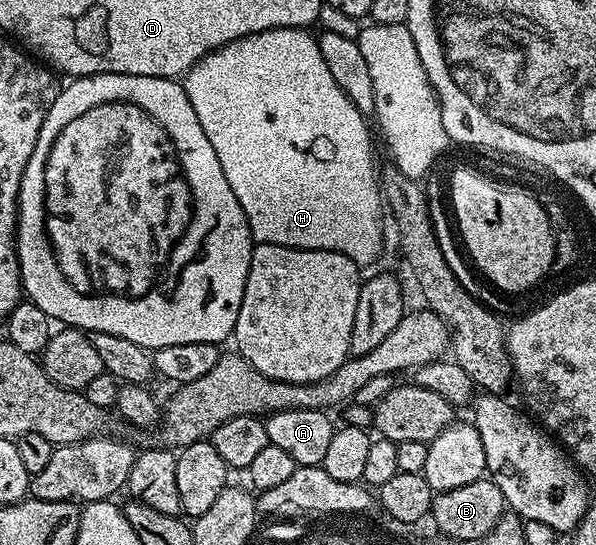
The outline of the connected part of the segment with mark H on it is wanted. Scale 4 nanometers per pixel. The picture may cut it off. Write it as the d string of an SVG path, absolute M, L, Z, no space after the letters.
M303 28L303 29L271 29L271 30L270 30L270 31L262 31L262 32L261 32L261 33L255 33L255 34L254 34L254 35L246 35L246 36L245 36L245 37L243 37L243 38L242 38L242 39L234 39L234 40L233 40L233 41L231 41L231 42L230 42L230 43L226 43L226 44L225 44L225 45L224 45L224 46L223 46L223 47L221 47L221 48L220 48L220 49L213 49L213 50L212 50L212 52L210 52L210 53L207 53L207 54L206 54L206 55L205 55L205 56L204 56L204 58L202 58L202 59L201 59L201 60L200 60L200 61L199 61L199 63L198 63L198 64L196 64L196 65L194 65L194 66L192 66L192 68L191 68L191 69L189 69L189 70L188 70L188 72L187 72L187 73L185 73L185 74L184 74L184 76L183 76L183 78L182 78L182 84L183 84L183 86L184 86L184 90L185 90L185 91L186 91L186 95L187 95L187 96L188 96L188 98L189 98L189 99L190 99L190 104L191 104L191 105L193 105L193 106L194 106L194 115L198 115L198 123L202 123L202 131L206 131L206 139L210 139L210 143L211 143L211 144L212 144L212 146L213 146L213 147L214 147L214 155L218 155L218 163L222 163L222 175L226 175L226 183L230 183L230 191L234 191L234 195L235 195L235 197L237 197L237 199L238 199L238 203L242 203L242 211L243 211L243 212L244 212L244 214L245 214L245 215L246 215L246 219L247 219L247 220L248 220L248 226L249 226L249 227L250 227L250 231L251 231L251 232L252 232L252 239L253 239L253 242L256 242L256 243L259 243L259 244L262 244L262 245L281 245L281 246L282 246L282 247L294 247L294 248L295 248L295 249L333 249L333 251L334 251L334 252L336 252L336 253L341 253L341 254L342 254L342 255L346 255L346 256L347 256L347 257L348 257L348 258L350 258L350 259L351 259L351 261L355 261L355 262L356 262L356 264L357 264L357 265L359 265L359 266L361 266L361 267L367 267L367 265L368 265L368 264L373 264L373 262L375 262L375 261L376 261L376 260L377 260L377 258L376 258L376 257L375 257L375 255L374 255L374 254L372 254L372 249L382 249L382 246L383 246L383 245L384 245L384 244L385 244L385 242L384 242L384 221L383 221L383 219L382 219L382 218L380 218L380 209L381 209L381 213L382 213L382 181L381 181L381 178L380 178L380 177L379 177L379 176L378 176L378 169L377 169L377 173L376 173L376 161L375 161L375 159L374 159L374 158L372 158L372 137L371 137L371 135L370 135L370 134L368 134L368 124L369 124L369 122L368 122L368 121L367 121L367 120L366 120L366 118L364 118L364 117L363 117L363 115L361 115L361 114L360 114L360 112L359 112L359 111L358 111L358 107L356 107L356 106L355 106L355 104L354 104L354 103L353 103L353 102L352 102L352 101L351 101L351 99L349 99L349 98L348 98L348 97L347 97L347 95L346 95L346 92L344 92L344 90L343 90L343 89L342 89L342 87L340 87L340 86L339 86L339 85L338 85L338 83L336 83L336 82L335 82L335 81L334 81L334 78L333 78L333 76L332 76L332 75L330 75L330 70L329 70L329 68L328 68L328 67L326 67L326 62L325 62L325 60L324 60L324 59L322 59L322 52L320 52L320 50L319 50L319 43L318 43L318 41L317 41L317 38L316 38L316 37L315 37L315 36L313 36L313 34L312 34L312 35L310 35L310 34L308 34L308 33L311 33L311 32L309 32L309 30L308 30L308 29L307 29L307 28Z

